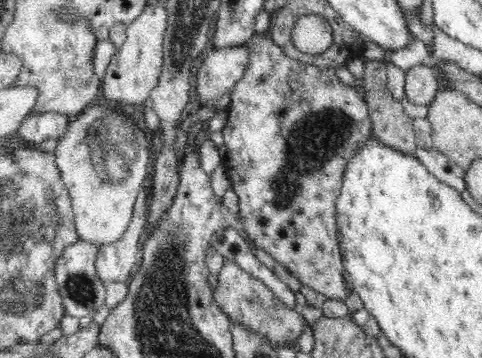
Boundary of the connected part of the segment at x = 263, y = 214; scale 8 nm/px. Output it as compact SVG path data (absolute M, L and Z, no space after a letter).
M269 30L255 32L243 47L245 47L245 59L247 59L243 76L228 93L230 105L227 109L227 123L222 130L229 153L225 164L230 170L230 176L232 176L231 189L238 195L241 221L255 245L266 251L274 261L279 261L284 265L287 271L293 273L302 285L312 287L327 298L343 301L353 291L353 285L350 274L343 264L343 253L340 247L338 224L336 223L336 201L338 201L342 189L344 175L346 175L354 157L358 156L375 139L374 124L372 124L372 118L368 113L365 97L354 90L354 87L346 85L340 79L335 67L319 66L312 64L312 62L306 62L306 60L298 60L298 58L290 56L288 52L284 52L284 48L272 39Z

